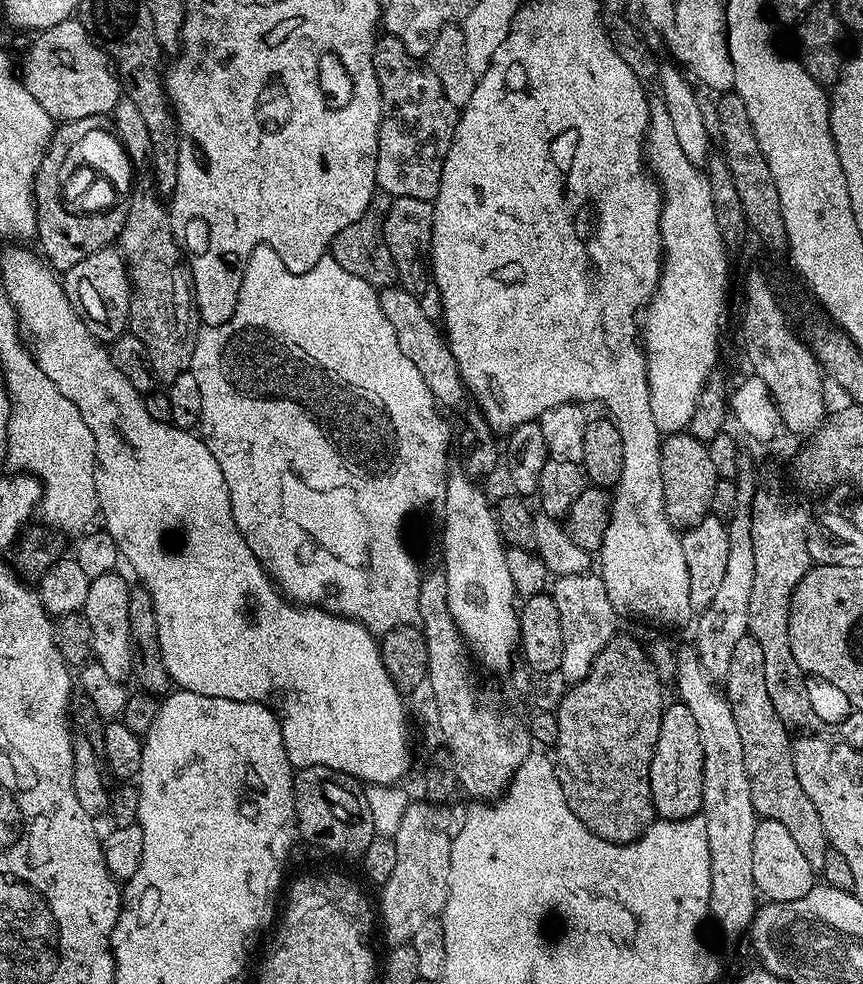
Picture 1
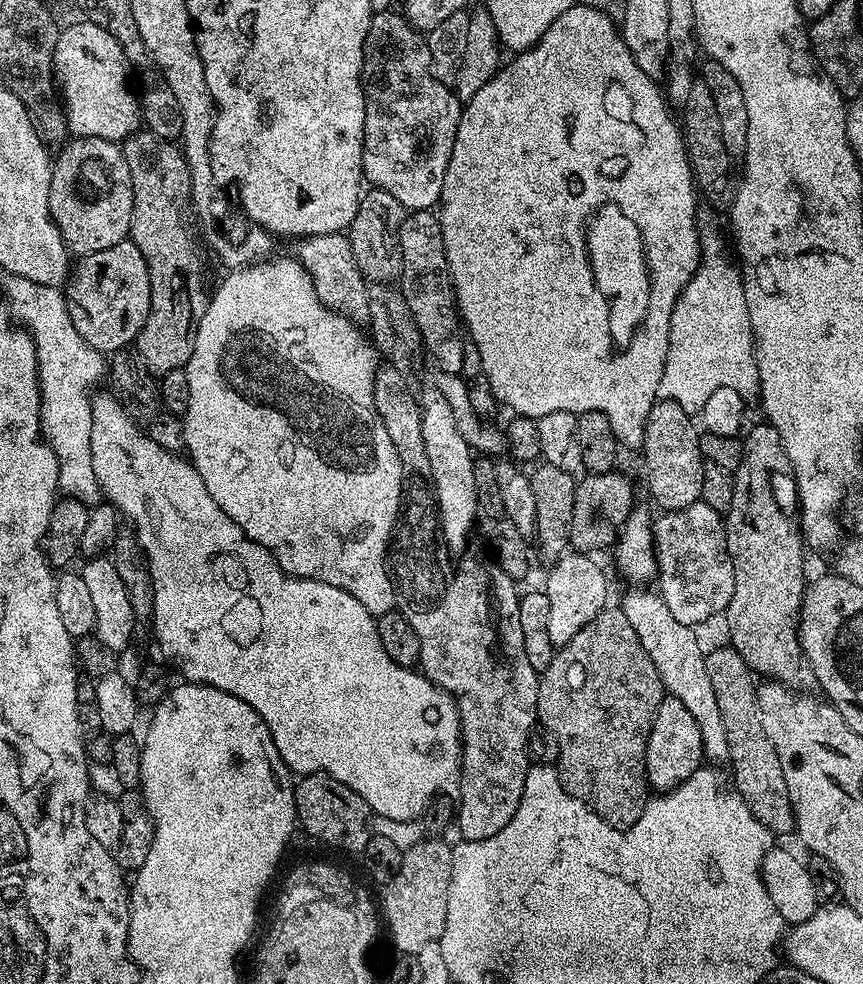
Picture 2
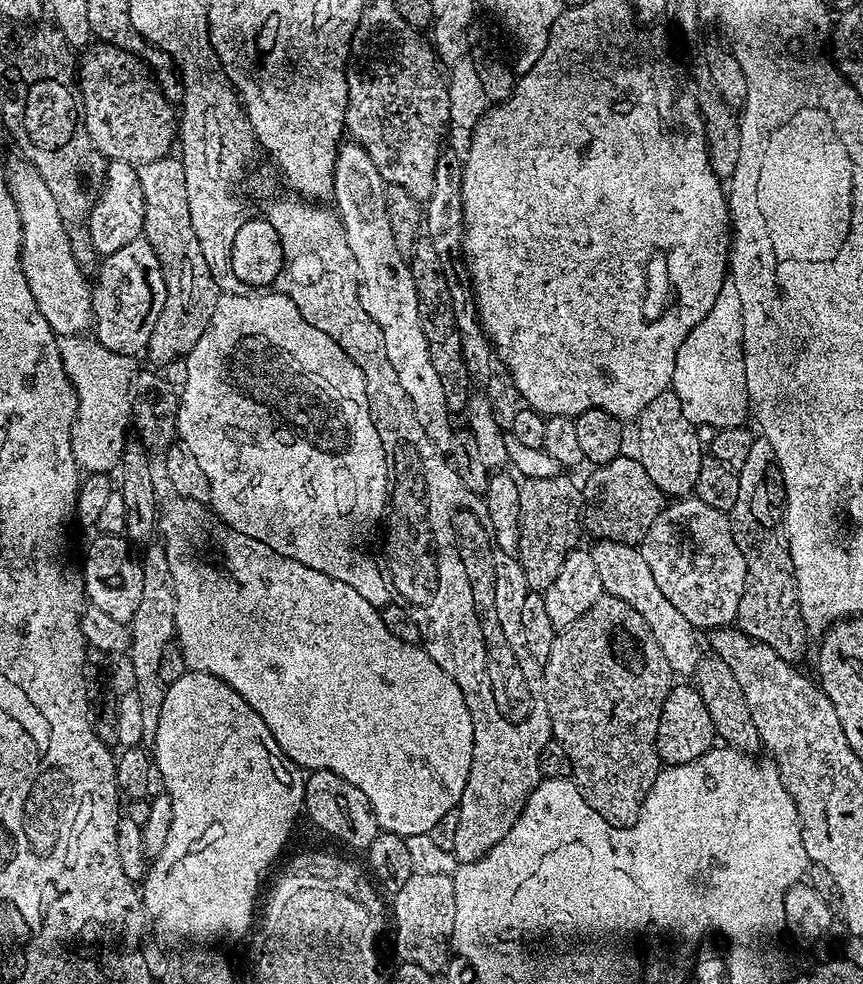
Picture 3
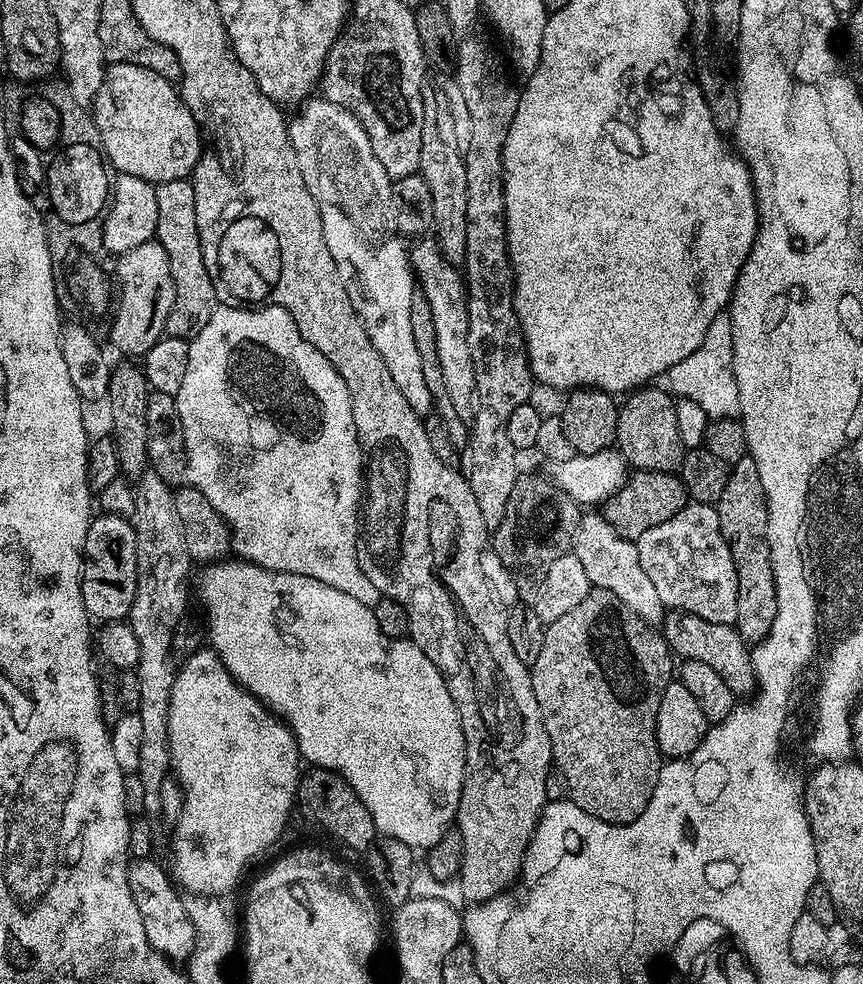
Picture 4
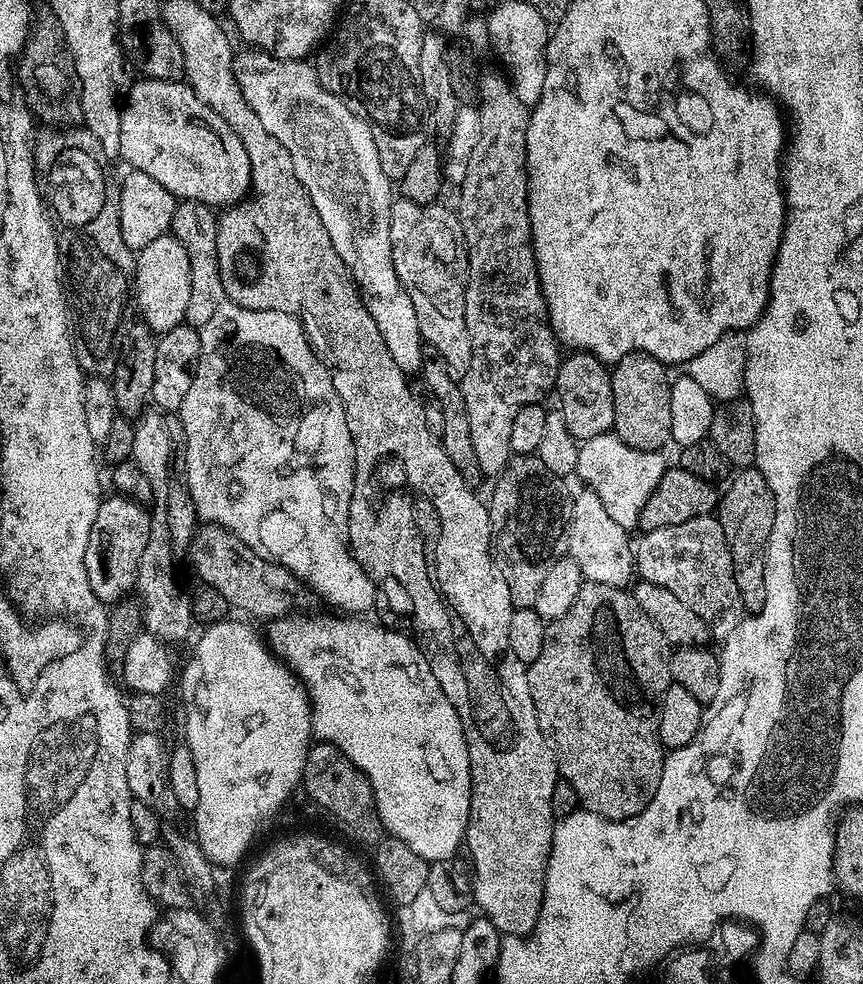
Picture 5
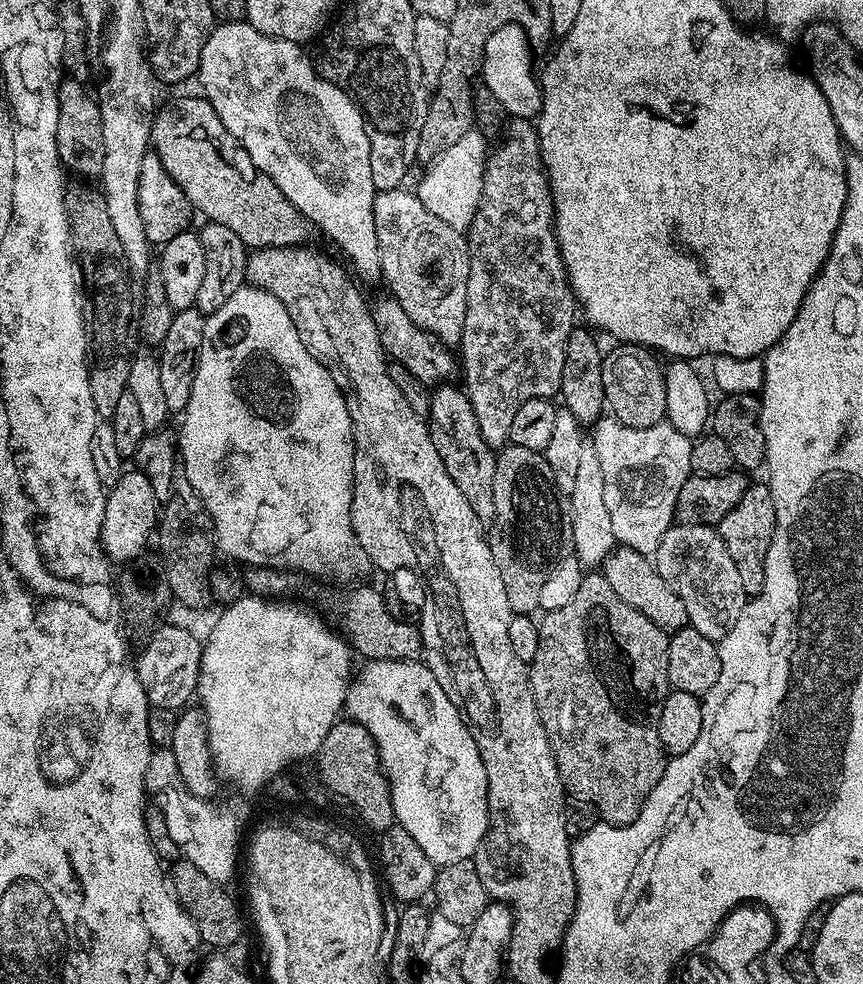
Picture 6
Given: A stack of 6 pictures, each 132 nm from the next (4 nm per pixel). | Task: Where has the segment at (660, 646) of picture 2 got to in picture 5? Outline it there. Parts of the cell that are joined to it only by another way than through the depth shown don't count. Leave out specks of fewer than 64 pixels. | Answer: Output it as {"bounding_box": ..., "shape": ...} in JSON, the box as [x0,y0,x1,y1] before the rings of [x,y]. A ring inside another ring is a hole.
{"bounding_box":[566,486,637,589],"shape":[[[584,486],[579,490],[581,492],[570,500],[570,507],[566,512],[567,555],[578,562],[578,570],[582,570],[585,580],[602,582],[602,586],[627,589],[637,575],[634,544],[631,539],[628,541],[629,529],[618,526],[618,522],[610,518],[606,506],[602,506],[602,498],[598,498],[592,488]]]}

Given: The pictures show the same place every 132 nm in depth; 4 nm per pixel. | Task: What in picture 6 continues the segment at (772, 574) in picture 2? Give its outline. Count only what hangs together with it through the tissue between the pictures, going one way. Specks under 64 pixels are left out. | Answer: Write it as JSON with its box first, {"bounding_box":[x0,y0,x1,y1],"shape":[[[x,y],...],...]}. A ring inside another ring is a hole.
{"bounding_box":[718,483,774,598],"shape":[[[749,483],[746,494],[742,494],[742,502],[722,518],[718,531],[726,550],[730,550],[730,558],[734,558],[734,566],[738,566],[738,578],[742,578],[742,590],[745,597],[751,598],[762,590],[764,581],[764,559],[766,550],[770,550],[770,542],[774,538],[774,494],[770,494],[767,483]]]}

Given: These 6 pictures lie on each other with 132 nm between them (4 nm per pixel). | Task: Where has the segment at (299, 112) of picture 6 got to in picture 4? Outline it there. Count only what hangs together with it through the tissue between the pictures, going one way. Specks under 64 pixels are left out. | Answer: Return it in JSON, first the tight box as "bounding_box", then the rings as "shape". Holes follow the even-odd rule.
{"bounding_box":[288,98,434,418],"shape":[[[323,98],[309,99],[301,108],[304,109],[296,117],[291,117],[288,133],[298,158],[298,170],[302,170],[302,178],[320,211],[326,246],[337,265],[356,271],[360,279],[360,292],[364,295],[358,300],[359,314],[370,342],[374,342],[374,350],[382,354],[382,362],[386,362],[386,370],[390,370],[394,386],[402,390],[402,398],[410,402],[410,410],[414,410],[421,418],[427,417],[427,412],[431,413],[434,405],[430,389],[426,386],[426,377],[422,374],[418,346],[414,346],[414,330],[410,330],[414,273],[405,237],[401,236],[396,226],[396,211],[392,205],[393,179],[386,174],[386,170],[382,170],[378,154],[374,154],[374,146],[370,146],[370,138],[354,114]]]}

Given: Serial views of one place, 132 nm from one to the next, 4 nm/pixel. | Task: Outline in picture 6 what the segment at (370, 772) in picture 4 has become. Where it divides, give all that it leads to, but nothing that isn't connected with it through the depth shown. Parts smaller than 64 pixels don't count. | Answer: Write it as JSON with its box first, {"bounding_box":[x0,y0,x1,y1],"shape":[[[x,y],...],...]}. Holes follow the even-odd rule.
{"bounding_box":[344,659,488,866],"shape":[[[419,659],[370,660],[363,666],[348,686],[344,712],[347,719],[366,726],[374,738],[380,767],[390,786],[396,824],[413,836],[426,858],[437,866],[473,859],[488,829],[488,779],[482,754],[478,754],[478,742],[474,742],[454,702],[446,698],[427,664]]]}

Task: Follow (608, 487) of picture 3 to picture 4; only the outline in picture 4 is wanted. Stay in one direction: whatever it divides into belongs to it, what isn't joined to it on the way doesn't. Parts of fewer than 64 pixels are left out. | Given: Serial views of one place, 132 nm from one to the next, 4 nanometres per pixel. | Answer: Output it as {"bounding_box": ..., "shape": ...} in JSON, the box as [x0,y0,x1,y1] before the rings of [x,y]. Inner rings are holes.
{"bounding_box":[602,471,690,542],"shape":[[[633,471],[624,485],[602,505],[602,515],[606,522],[621,536],[635,542],[646,530],[674,518],[678,510],[690,503],[688,491],[676,472],[641,472]]]}

